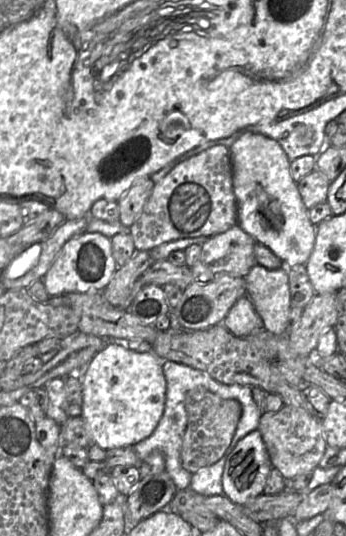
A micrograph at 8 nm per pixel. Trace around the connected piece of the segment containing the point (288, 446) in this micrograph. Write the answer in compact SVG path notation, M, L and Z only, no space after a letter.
M284 405L277 412L264 412L259 421L261 433L272 468L280 471L286 481L313 472L322 459L327 444L321 420L308 411Z

